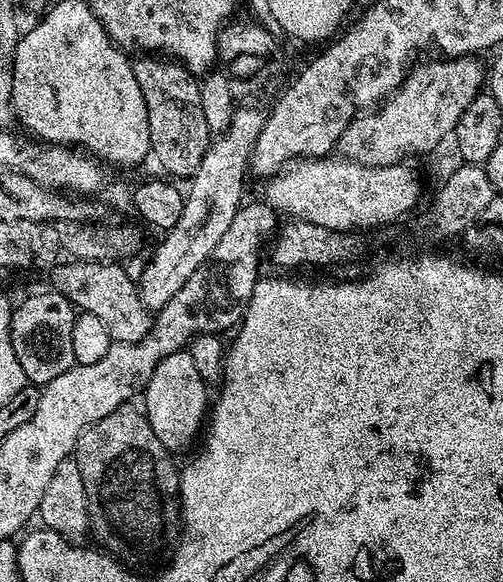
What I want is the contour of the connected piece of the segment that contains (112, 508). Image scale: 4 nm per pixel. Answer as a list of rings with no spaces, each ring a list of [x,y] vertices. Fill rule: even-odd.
[[[127,405],[108,413],[100,421],[96,421],[78,439],[78,445],[74,449],[72,458],[80,465],[80,473],[84,476],[84,493],[88,493],[88,513],[90,514],[90,531],[95,535],[97,546],[105,549],[115,559],[127,564],[134,563],[154,563],[157,559],[165,560],[167,556],[175,550],[176,544],[180,539],[180,467],[174,464],[175,456],[152,433],[152,425],[148,425],[145,410],[134,408],[134,405]]]

